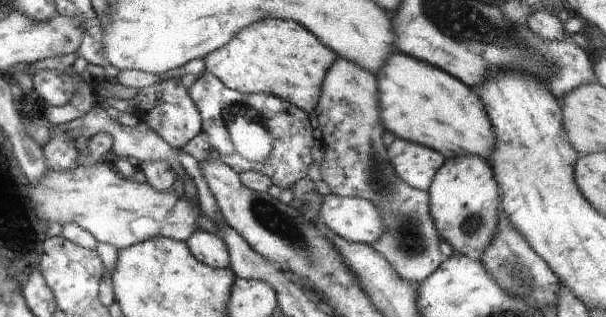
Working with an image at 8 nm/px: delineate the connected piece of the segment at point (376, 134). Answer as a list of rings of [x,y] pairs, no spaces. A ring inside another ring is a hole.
[[[338,57],[324,78],[316,110],[324,147],[321,179],[336,195],[360,197],[374,203],[386,228],[372,248],[388,260],[398,278],[418,286],[445,257],[440,252],[440,236],[430,214],[428,193],[408,186],[390,166],[389,146],[383,142],[386,128],[380,120],[380,94],[375,76]]]

